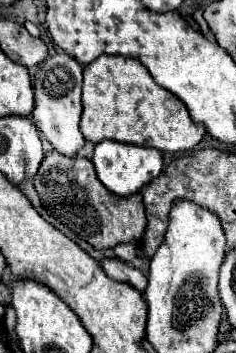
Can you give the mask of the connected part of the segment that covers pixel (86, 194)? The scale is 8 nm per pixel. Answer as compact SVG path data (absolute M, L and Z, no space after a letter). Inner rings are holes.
M50 153L44 157L38 173L34 175L34 187L42 199L44 209L64 223L80 239L88 241L94 249L114 249L120 243L140 243L146 231L146 213L142 195L114 197L96 177L94 165L80 157L62 157Z

